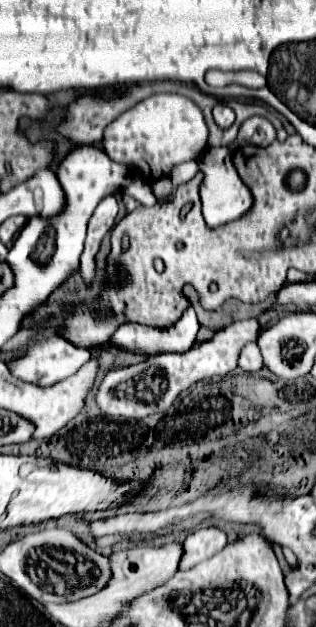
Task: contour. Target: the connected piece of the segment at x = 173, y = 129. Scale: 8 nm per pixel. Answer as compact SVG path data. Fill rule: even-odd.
M153 94L105 128L103 150L113 162L131 166L131 170L145 182L155 182L167 178L173 166L197 160L207 148L207 138L207 124L193 100L179 94Z

